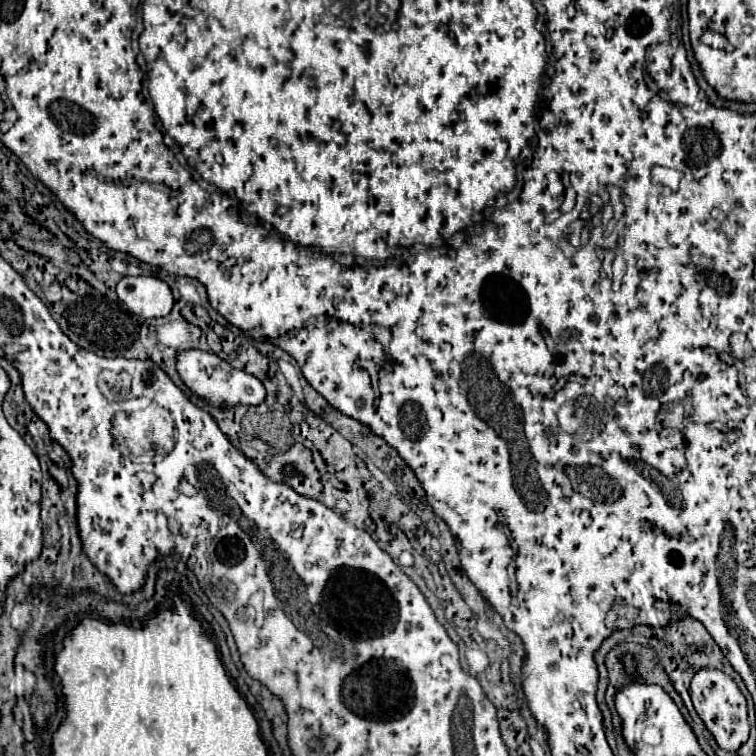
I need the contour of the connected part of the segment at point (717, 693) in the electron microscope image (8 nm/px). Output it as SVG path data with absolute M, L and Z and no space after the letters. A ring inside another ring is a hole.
M714 671L710 681L708 681L708 689L704 687L704 691L698 691L698 697L692 697L694 709L700 715L700 719L704 721L704 725L708 727L708 731L714 735L716 743L726 751L738 751L746 741L748 741L748 713L746 713L746 697L742 695L742 691L738 689L738 685L734 683L732 677Z

